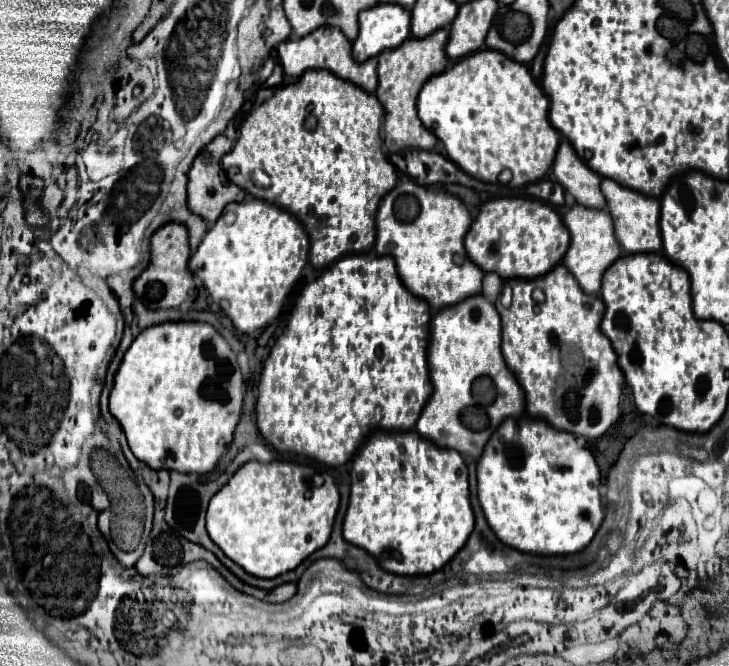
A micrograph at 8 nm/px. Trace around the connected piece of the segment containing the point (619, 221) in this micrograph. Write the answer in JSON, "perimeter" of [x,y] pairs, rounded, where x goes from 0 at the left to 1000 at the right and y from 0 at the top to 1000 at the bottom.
{"perimeter":[[[838,267],[824,270],[824,288],[833,300],[833,315],[841,327],[844,354],[852,366],[852,372],[866,378],[898,378],[904,375],[904,300],[877,291],[874,285],[866,285],[860,279],[849,279]]]}

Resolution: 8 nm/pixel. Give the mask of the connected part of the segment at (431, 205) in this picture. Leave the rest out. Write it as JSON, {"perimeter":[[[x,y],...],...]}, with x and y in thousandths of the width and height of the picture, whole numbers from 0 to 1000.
{"perimeter":[[[547,270],[520,306],[512,375],[542,387],[547,417],[553,417],[558,435],[602,465],[660,438],[663,408],[641,387],[635,369],[643,339],[646,321],[627,294],[569,279],[564,270]]]}

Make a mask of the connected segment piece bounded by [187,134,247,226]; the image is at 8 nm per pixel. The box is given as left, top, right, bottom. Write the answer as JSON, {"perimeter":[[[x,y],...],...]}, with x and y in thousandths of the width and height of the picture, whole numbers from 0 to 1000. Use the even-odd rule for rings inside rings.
{"perimeter":[[[300,201],[289,216],[284,216],[267,237],[262,255],[259,255],[259,276],[257,276],[257,312],[276,324],[287,339],[292,339],[298,333],[298,327],[303,324],[306,312],[314,303],[331,303],[339,297],[336,285],[331,285],[328,279],[322,279],[320,273],[311,270],[311,264],[303,255],[303,237],[306,231],[311,231],[317,225],[320,213],[314,207],[309,207],[306,201]]]}

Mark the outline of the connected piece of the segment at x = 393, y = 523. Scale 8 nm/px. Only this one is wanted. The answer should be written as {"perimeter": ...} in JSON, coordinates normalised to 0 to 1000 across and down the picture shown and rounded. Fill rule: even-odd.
{"perimeter":[[[514,646],[481,697],[481,745],[471,781],[471,808],[525,841],[525,853],[539,862],[578,865],[610,850],[641,814],[649,796],[649,766],[643,757],[641,700],[627,676],[613,676],[575,655],[569,646],[534,649]]]}

